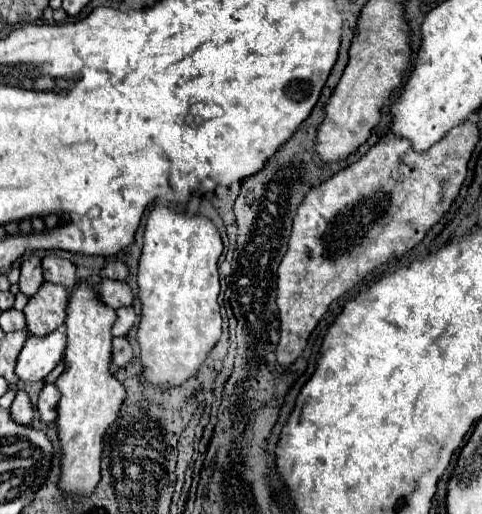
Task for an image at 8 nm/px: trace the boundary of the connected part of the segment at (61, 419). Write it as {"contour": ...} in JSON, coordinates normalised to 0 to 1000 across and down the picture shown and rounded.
{"contour":[[[170,549],[145,576],[137,599],[137,720],[116,739],[116,755],[129,774],[120,782],[120,860],[129,879],[124,899],[124,938],[120,949],[133,961],[191,965],[199,942],[207,938],[207,895],[212,895],[212,848],[224,829],[245,813],[249,790],[257,782],[253,747],[228,728],[232,693],[232,654],[228,638],[237,630],[241,603],[220,599],[195,576],[195,553]]]}

